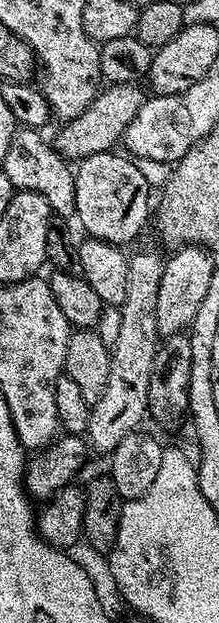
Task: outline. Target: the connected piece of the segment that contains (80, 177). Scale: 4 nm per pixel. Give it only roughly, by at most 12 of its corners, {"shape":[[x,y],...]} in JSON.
{"shape":[[106,150],[74,167],[74,217],[123,246],[153,189],[138,161]]}

